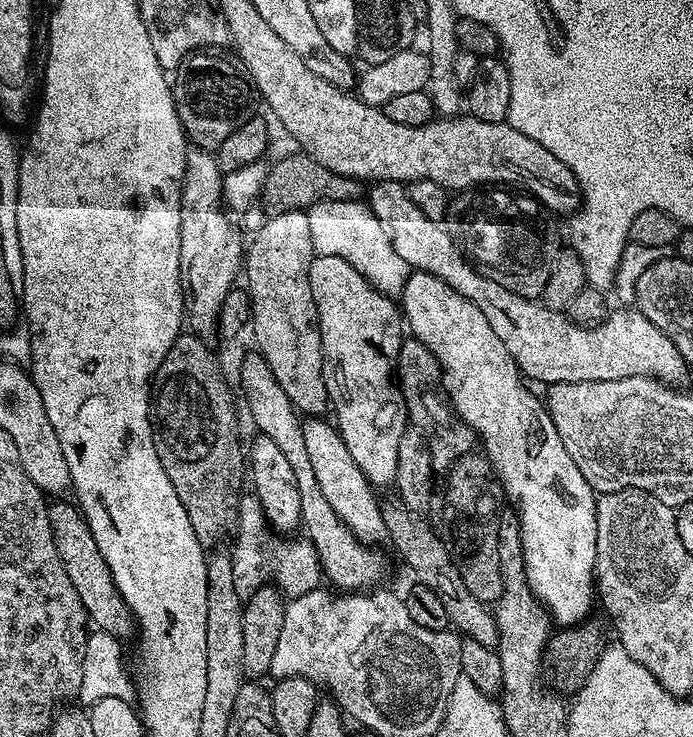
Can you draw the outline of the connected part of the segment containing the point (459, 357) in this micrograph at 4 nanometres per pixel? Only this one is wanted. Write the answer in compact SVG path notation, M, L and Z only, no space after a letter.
M409 271L406 286L399 294L398 304L402 309L402 320L407 331L418 342L422 342L422 346L426 346L430 354L434 354L451 411L476 433L481 445L484 443L483 455L492 463L503 495L507 499L509 496L516 503L514 516L520 521L524 573L530 590L547 608L549 617L557 625L583 624L589 619L591 612L588 611L592 608L592 600L594 604L598 494L590 486L590 482L582 478L582 470L578 470L574 458L566 454L566 446L562 446L562 438L558 438L558 430L550 418L545 401L541 397L539 400L527 388L529 385L519 366L514 358L510 358L510 350L502 346L498 334L494 334L490 322L486 322L482 310L478 310L474 302L466 302L466 298L462 298L458 290L450 290L450 286L442 282L442 278L434 278L434 274L429 272Z

